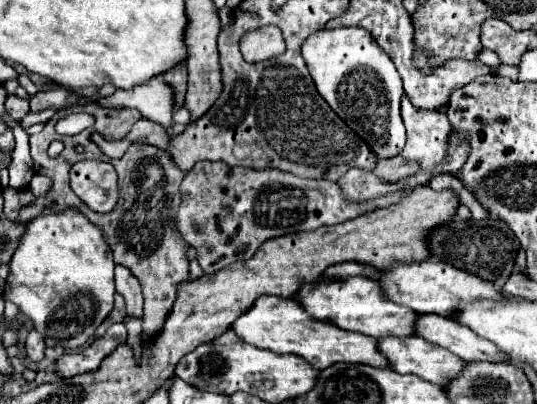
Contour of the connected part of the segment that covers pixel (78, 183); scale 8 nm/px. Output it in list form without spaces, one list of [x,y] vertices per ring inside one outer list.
[[[81,160],[71,168],[71,190],[97,212],[113,210],[117,194],[117,172],[111,164]]]

